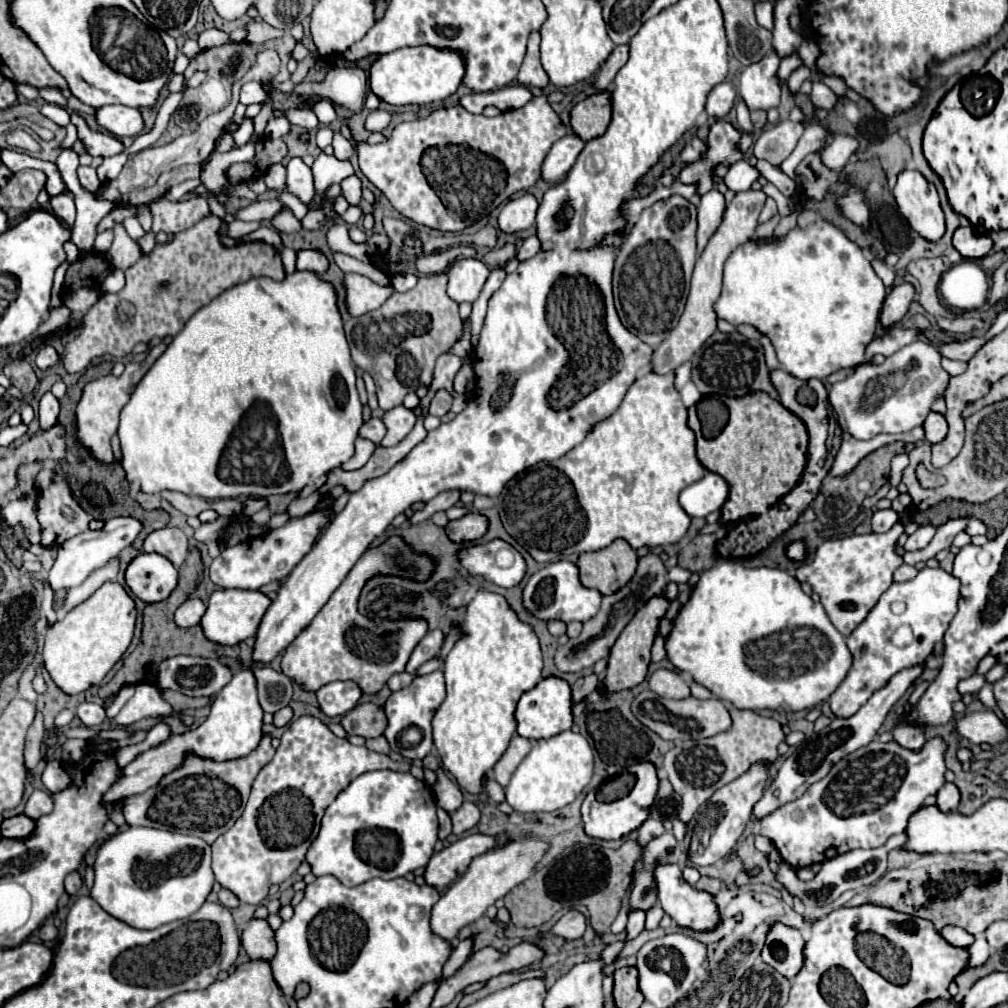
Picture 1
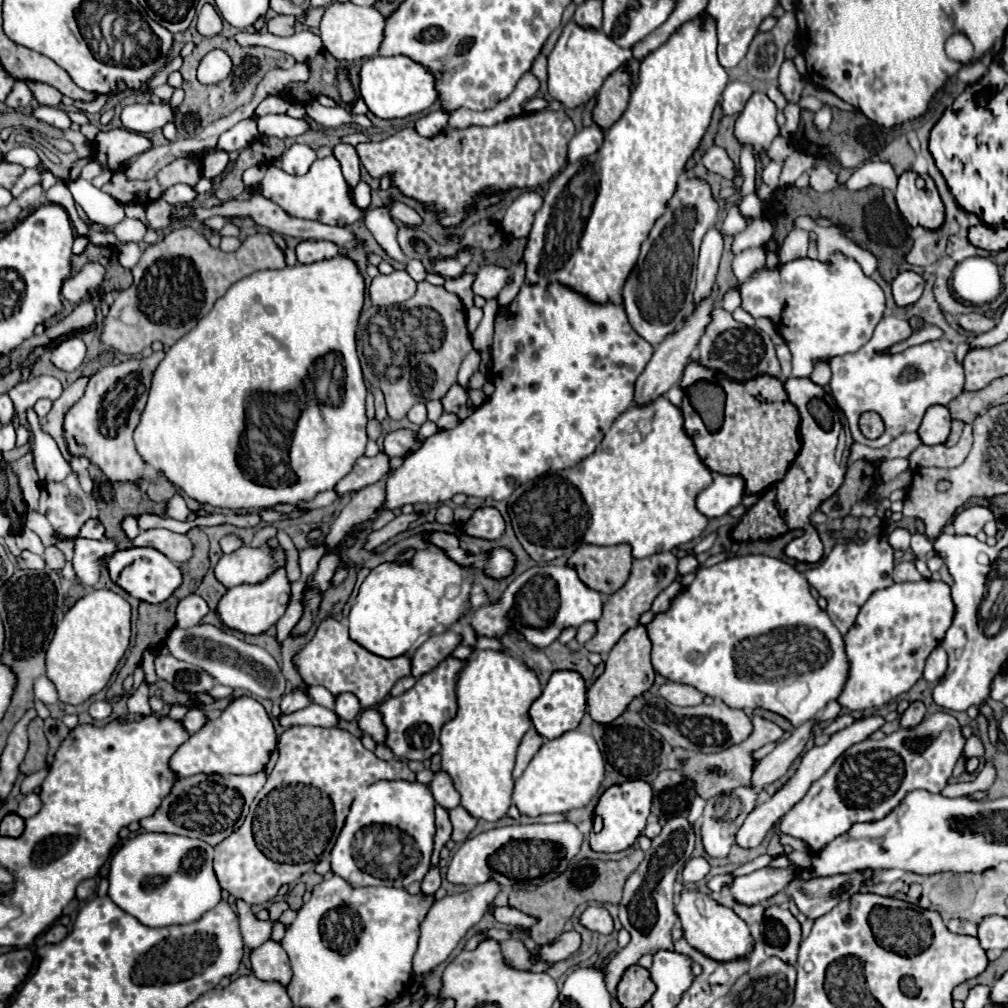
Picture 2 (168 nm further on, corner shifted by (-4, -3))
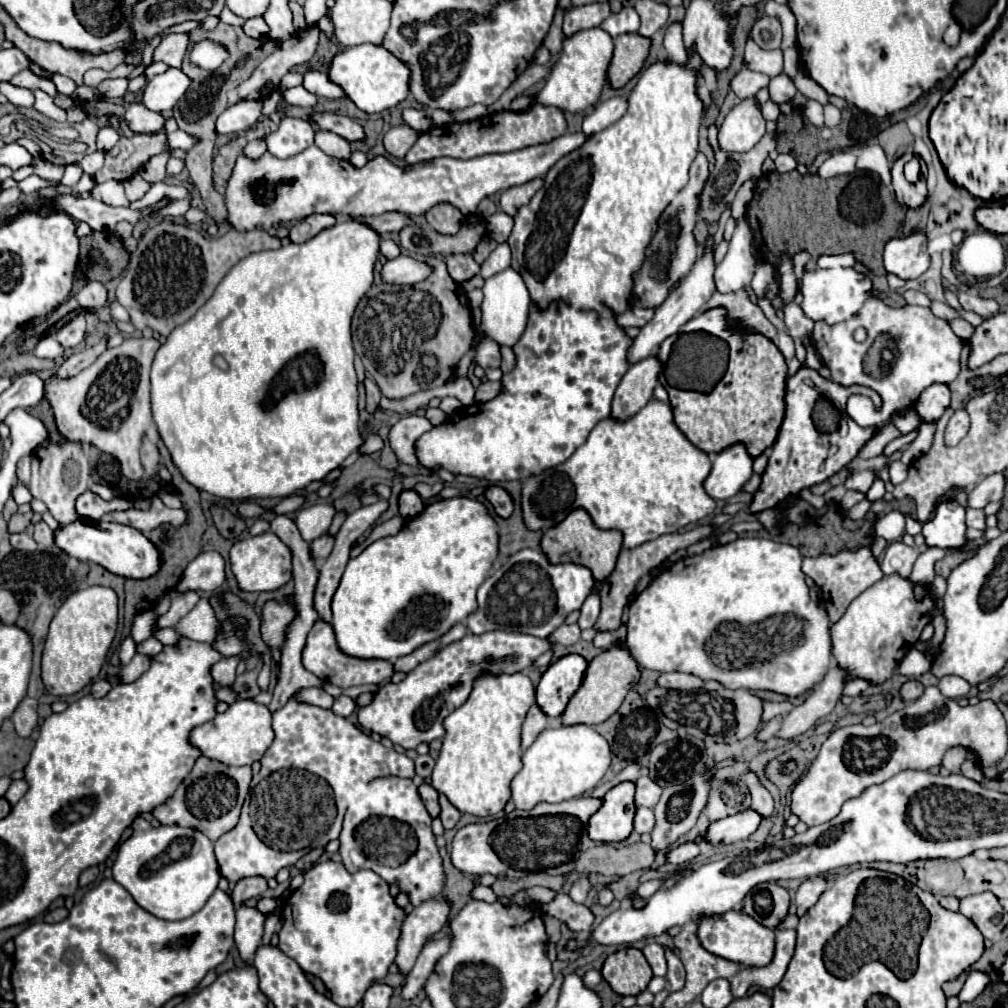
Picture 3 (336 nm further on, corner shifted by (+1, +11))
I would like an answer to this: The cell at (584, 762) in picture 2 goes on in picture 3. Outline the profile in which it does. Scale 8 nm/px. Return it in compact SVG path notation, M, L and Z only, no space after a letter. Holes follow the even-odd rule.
M559 725L541 731L521 761L523 769L511 781L511 799L517 809L533 809L541 801L559 803L593 791L611 765L611 749L591 725Z

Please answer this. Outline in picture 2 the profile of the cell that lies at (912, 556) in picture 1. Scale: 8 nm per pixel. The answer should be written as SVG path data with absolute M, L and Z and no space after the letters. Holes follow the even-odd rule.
M974 505L974 507L968 507L968 509L960 511L954 517L954 521L950 525L950 531L958 533L958 535L976 535L992 519L994 519L994 513L992 513L990 507Z

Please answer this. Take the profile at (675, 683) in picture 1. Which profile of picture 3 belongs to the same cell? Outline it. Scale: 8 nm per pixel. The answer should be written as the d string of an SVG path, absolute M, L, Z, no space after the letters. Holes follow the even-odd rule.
M661 673L657 679L659 687L665 689L681 689L681 691L693 691L693 689L701 689L703 681L695 675L687 675L687 673Z

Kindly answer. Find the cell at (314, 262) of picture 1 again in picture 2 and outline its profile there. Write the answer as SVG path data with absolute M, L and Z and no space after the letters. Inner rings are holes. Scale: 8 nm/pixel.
M300 241L296 257L300 263L314 263L338 255L338 245L332 241Z

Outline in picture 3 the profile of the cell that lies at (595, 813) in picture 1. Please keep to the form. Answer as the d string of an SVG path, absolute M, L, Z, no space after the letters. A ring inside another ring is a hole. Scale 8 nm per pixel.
M623 781L609 789L603 797L601 809L589 819L587 833L593 841L613 843L625 841L633 831L635 817L635 783Z

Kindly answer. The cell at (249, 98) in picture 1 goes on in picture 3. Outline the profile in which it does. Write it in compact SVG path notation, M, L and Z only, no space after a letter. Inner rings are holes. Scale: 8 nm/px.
M241 101L237 105L231 105L225 109L225 113L217 119L215 131L219 135L231 135L231 133L241 133L247 131L257 123L257 119L263 113L263 103L261 101Z

